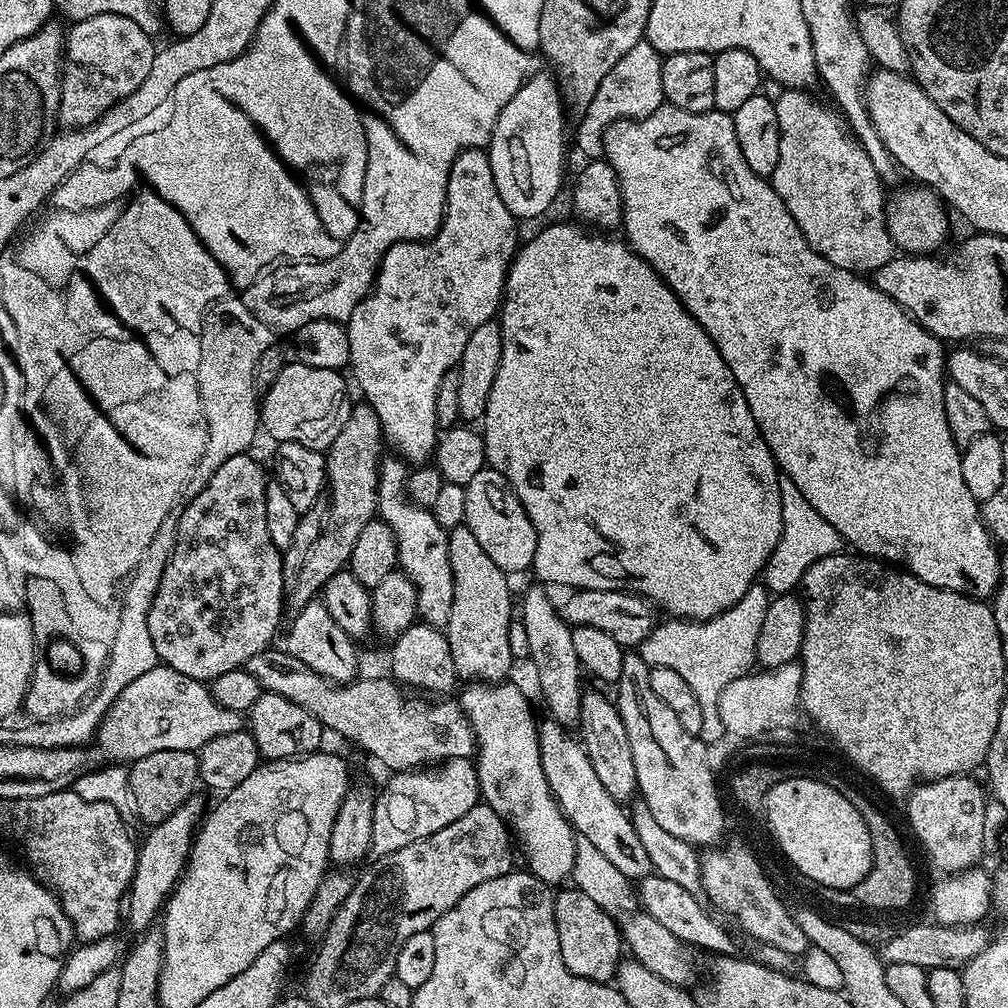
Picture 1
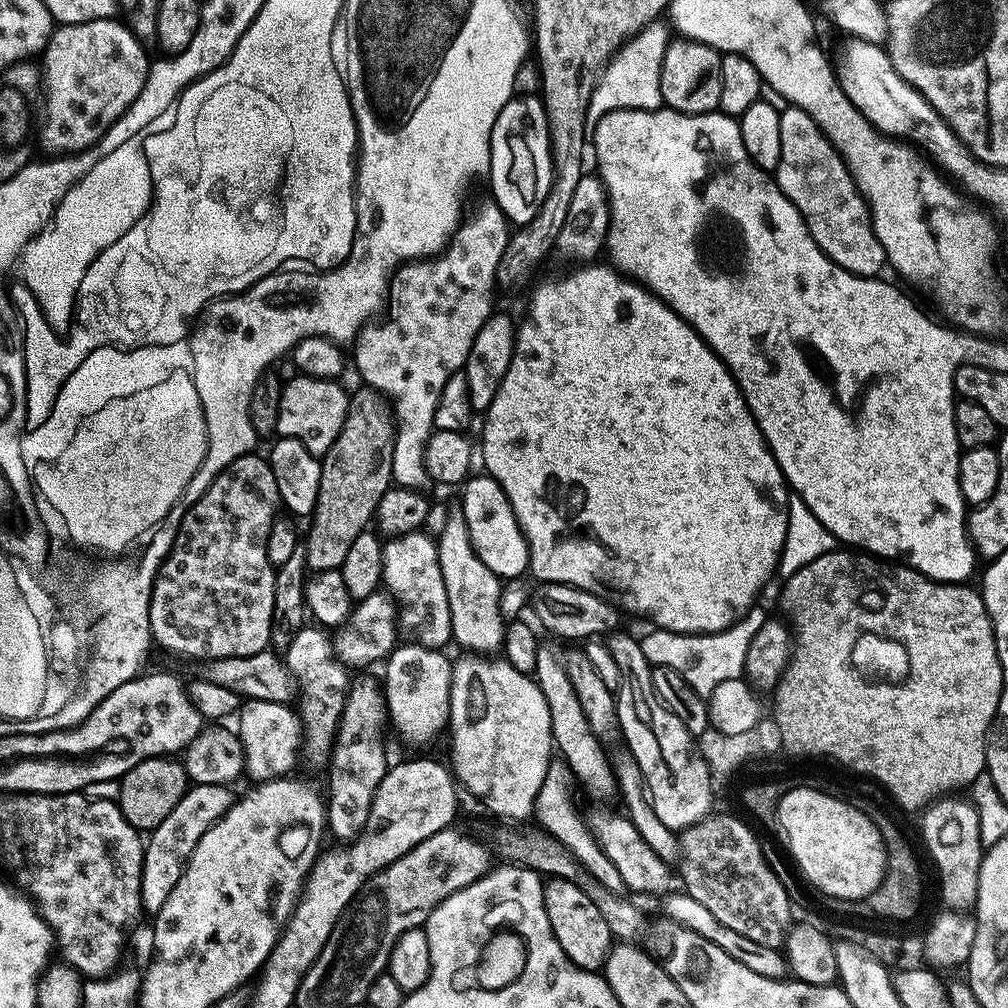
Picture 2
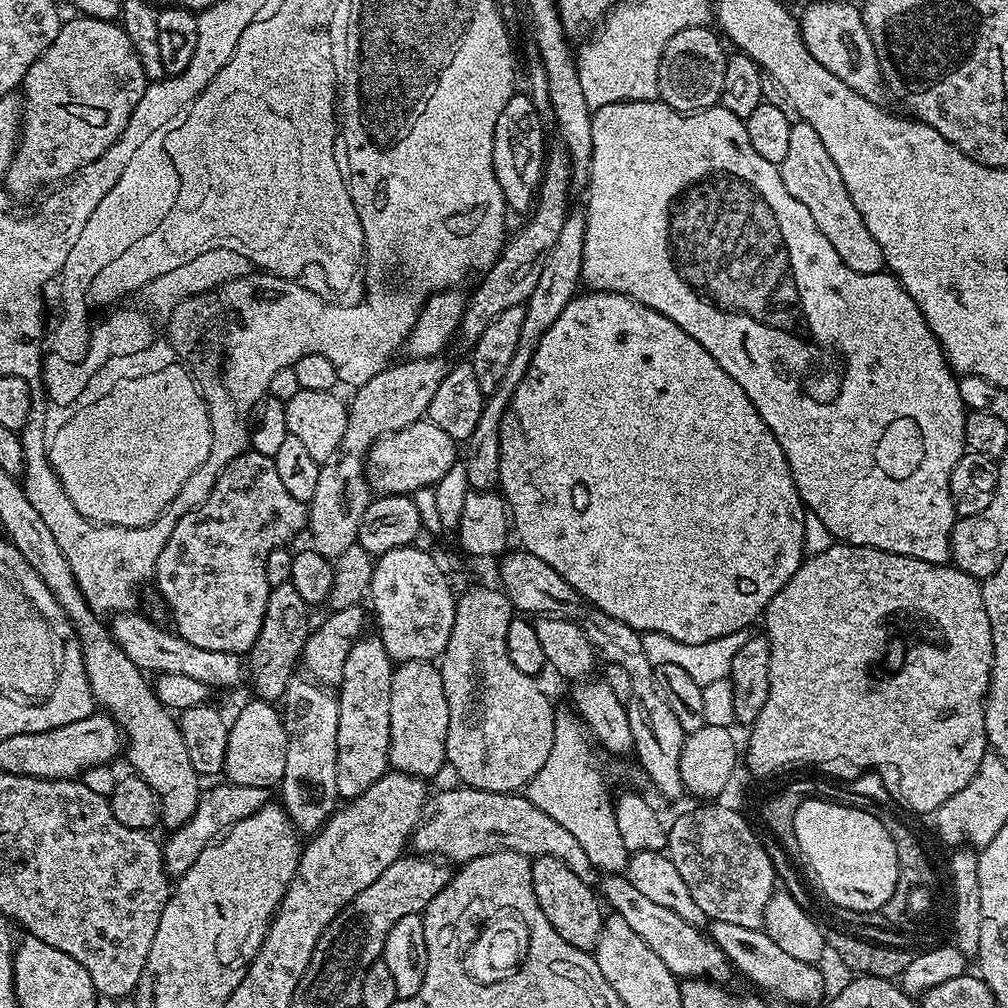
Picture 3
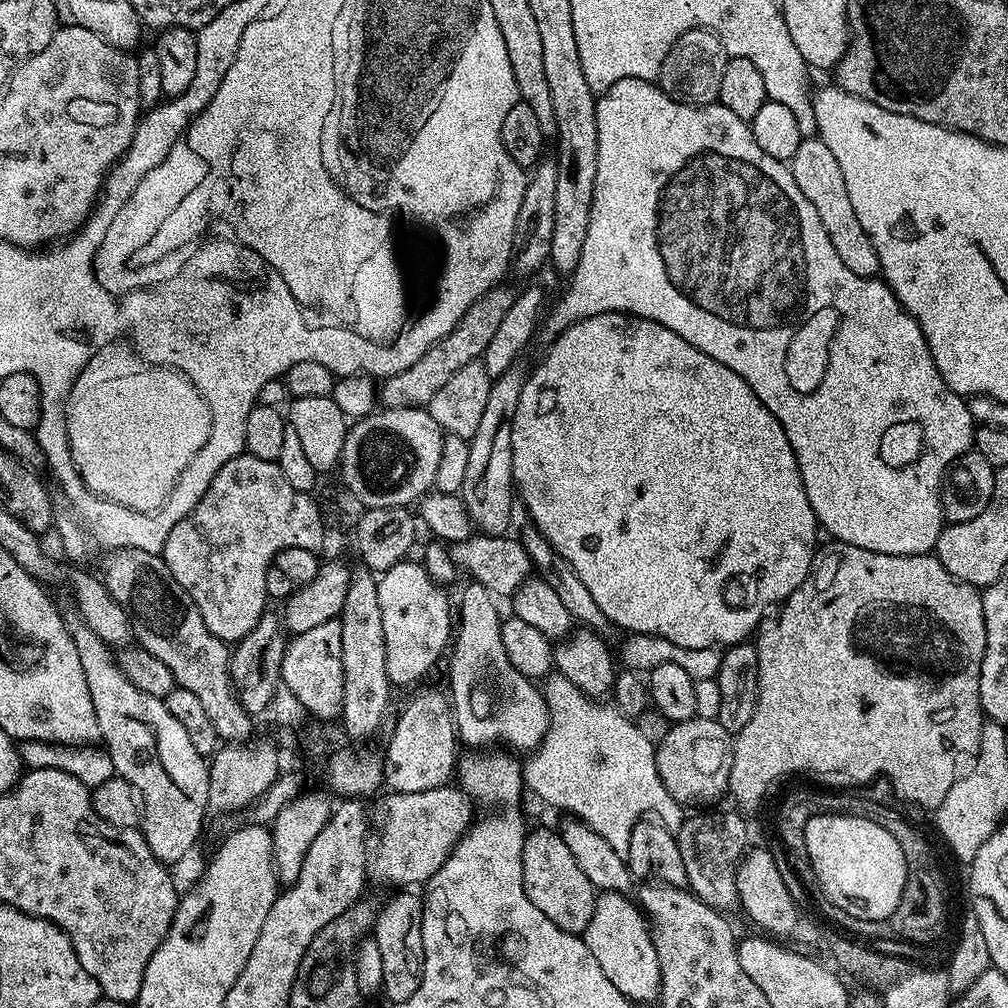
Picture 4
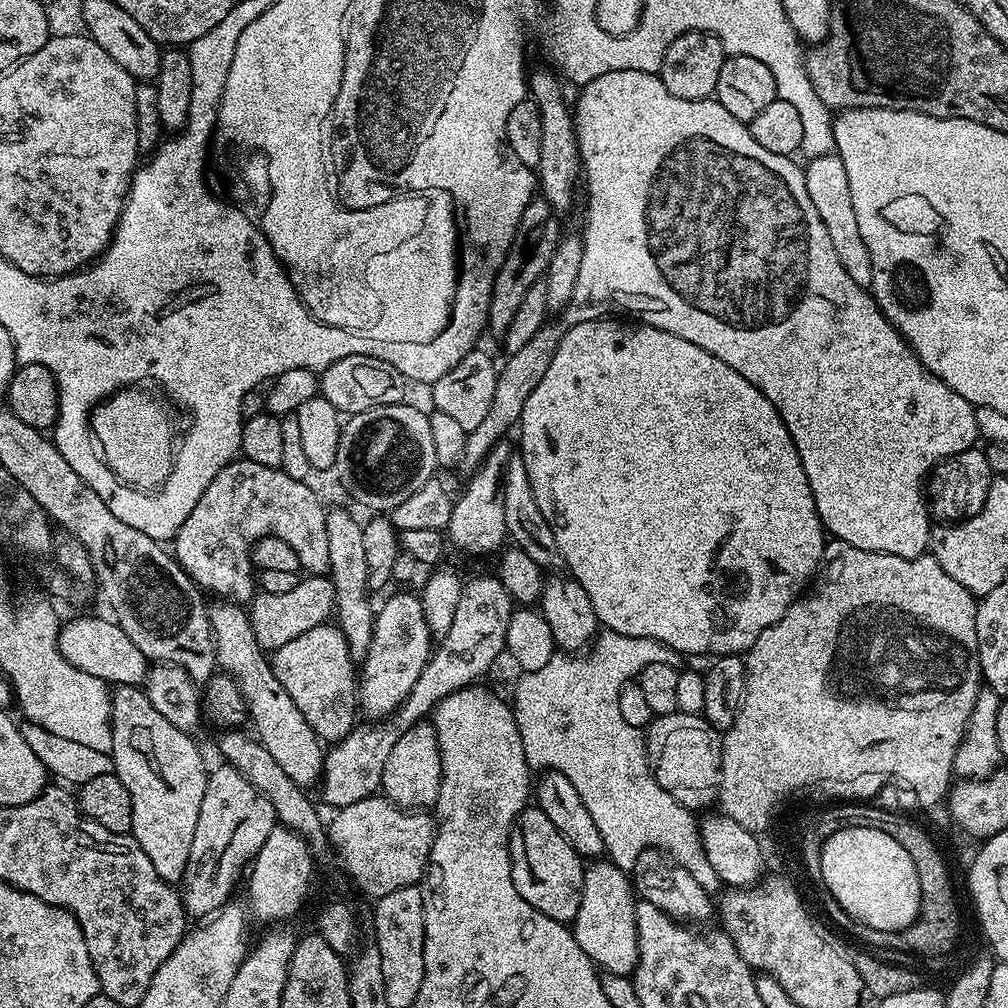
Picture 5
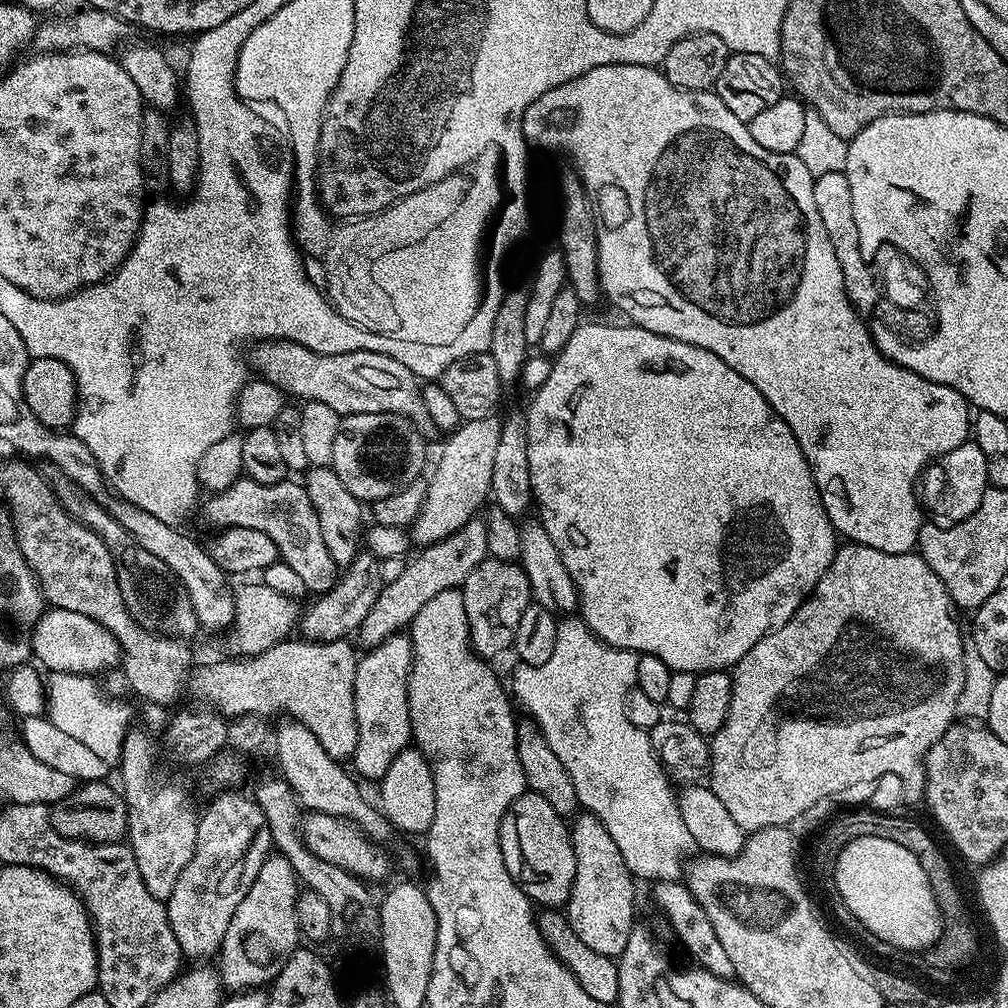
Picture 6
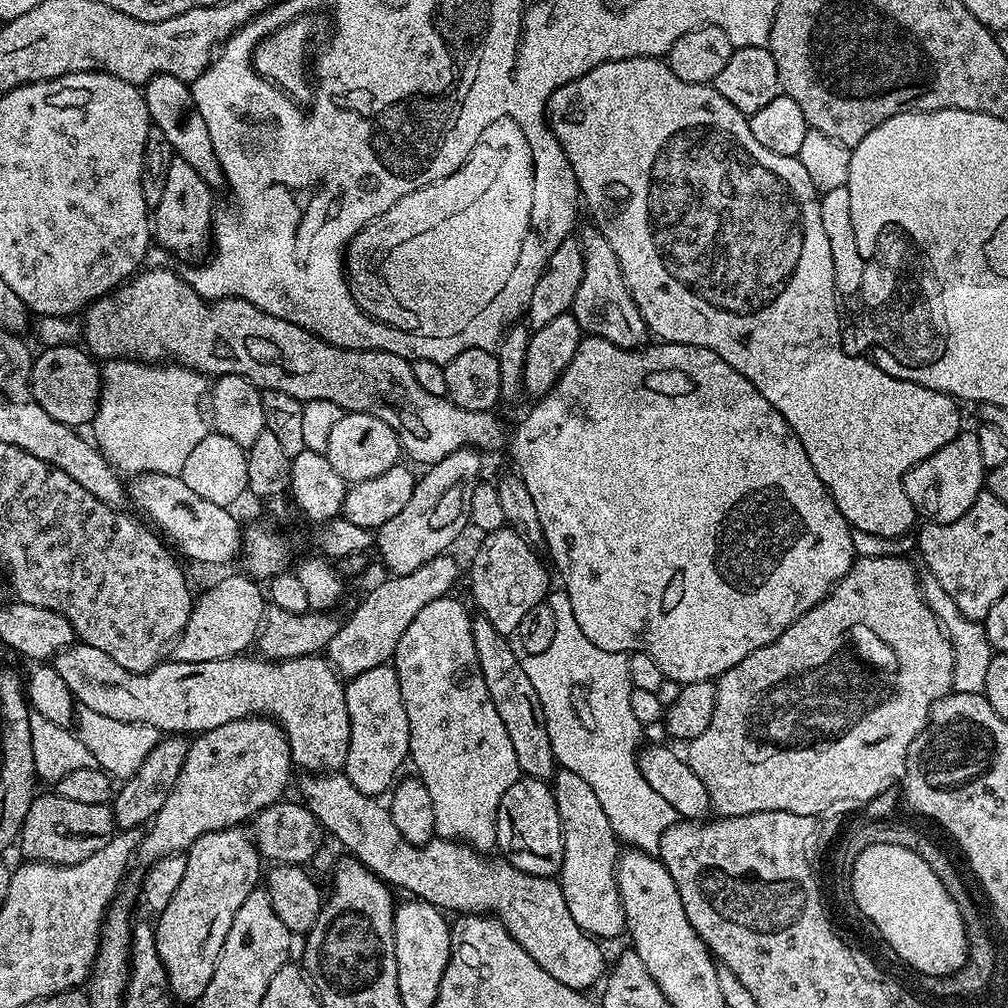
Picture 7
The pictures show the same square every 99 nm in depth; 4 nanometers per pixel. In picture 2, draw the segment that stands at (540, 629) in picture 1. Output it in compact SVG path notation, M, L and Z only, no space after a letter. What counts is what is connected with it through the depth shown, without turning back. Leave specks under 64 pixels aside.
M541 650L538 654L538 662L534 679L537 686L545 695L546 703L550 710L550 722L552 723L552 742L555 751L559 753L568 771L572 773L575 783L584 787L584 792L592 800L608 800L617 795L616 775L612 773L612 762L609 753L604 753L601 737L590 726L582 706L578 702L578 694L574 694L574 686L570 686L570 678L566 678L561 657L555 656L548 650Z

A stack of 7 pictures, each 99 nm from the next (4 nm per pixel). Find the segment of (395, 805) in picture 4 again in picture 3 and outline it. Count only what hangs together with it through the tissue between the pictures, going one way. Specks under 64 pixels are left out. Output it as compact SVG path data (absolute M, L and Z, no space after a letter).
M465 786L457 787L442 793L437 800L435 797L430 811L413 832L410 844L419 855L443 858L456 866L491 852L517 852L529 858L549 856L566 862L566 866L570 866L570 870L574 870L574 874L578 874L578 878L582 878L582 882L590 885L597 883L598 869L590 862L590 858L586 858L586 850L582 850L578 838L574 838L574 834L570 834L570 830L565 830L560 823L554 822L554 818L550 818L550 814L538 810L538 806L534 806L534 802L530 802L527 795L516 792L494 793L490 790Z

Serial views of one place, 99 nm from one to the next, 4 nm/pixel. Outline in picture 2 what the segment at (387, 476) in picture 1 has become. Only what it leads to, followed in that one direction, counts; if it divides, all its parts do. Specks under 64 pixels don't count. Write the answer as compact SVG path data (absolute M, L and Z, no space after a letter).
M423 530L407 532L393 536L384 544L384 579L383 587L396 602L398 609L398 628L404 632L413 644L427 648L443 649L444 643L452 640L452 623L450 622L450 602L446 599L446 582L442 582L442 570L438 566L436 542Z

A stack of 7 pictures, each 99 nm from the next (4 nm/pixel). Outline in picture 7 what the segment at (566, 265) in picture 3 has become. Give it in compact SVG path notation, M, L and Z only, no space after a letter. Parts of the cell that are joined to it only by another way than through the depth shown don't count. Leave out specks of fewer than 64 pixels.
M452 554L435 556L430 562L418 566L418 570L410 570L410 574L389 575L378 589L363 593L364 601L349 614L348 621L345 619L341 623L338 634L330 638L326 649L328 663L344 678L366 674L366 670L374 670L374 666L389 663L399 639L422 606L432 599L447 597L459 576L460 568Z

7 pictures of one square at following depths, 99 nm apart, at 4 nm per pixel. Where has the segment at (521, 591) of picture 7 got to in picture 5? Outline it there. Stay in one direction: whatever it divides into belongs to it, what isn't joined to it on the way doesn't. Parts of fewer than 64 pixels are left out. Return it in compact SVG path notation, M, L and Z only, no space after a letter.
M495 575L476 576L463 585L449 632L439 639L432 655L428 657L428 664L422 674L418 674L418 682L414 682L410 694L396 707L390 719L379 726L372 726L369 732L363 726L357 726L346 738L335 741L327 749L318 789L321 798L332 810L362 802L362 798L375 796L381 791L382 766L386 766L386 758L390 750L394 750L394 742L398 742L398 738L402 738L410 726L421 723L440 700L454 694L459 688L475 685L483 672L491 670L500 652L502 656L505 651L506 630L510 626L513 611L512 595Z

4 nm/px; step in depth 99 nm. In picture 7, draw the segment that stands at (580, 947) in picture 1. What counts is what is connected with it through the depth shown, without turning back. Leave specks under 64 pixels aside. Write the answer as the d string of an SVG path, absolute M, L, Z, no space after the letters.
M521 775L502 794L496 815L496 848L503 859L531 876L555 877L559 873L564 857L564 835L549 781Z

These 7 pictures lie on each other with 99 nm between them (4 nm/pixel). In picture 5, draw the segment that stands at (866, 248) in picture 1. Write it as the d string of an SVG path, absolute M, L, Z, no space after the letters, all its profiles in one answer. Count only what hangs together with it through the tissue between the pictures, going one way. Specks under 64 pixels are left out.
M835 154L814 158L807 161L803 169L806 194L810 194L810 202L814 202L814 210L818 210L818 218L822 218L826 234L830 234L830 242L838 253L838 262L842 262L842 270L846 270L846 274L855 280L871 281L870 250L866 250L866 242L862 242L862 233L858 230L858 214L854 214L854 202L850 199L850 178L846 178L846 166L842 158Z

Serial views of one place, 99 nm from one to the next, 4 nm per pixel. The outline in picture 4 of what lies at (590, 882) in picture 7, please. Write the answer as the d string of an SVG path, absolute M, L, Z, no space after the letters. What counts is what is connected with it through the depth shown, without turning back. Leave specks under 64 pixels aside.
M600 892L582 939L590 954L594 954L598 966L602 966L602 974L618 986L627 1000L655 1001L660 994L658 954L654 950L650 925L643 911L628 899L623 892Z

